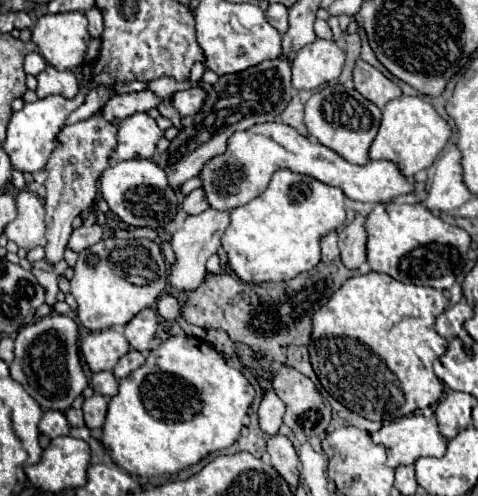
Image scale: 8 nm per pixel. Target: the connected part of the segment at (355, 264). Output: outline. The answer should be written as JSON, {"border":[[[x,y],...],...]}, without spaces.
{"border":[[[357,214],[355,220],[339,232],[339,250],[341,260],[347,268],[359,268],[367,262],[367,232],[365,232],[367,216]]]}

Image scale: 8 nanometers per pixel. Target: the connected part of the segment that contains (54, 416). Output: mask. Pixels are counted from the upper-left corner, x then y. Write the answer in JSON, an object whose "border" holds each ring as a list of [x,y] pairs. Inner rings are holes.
{"border":[[[47,410],[39,422],[39,430],[41,430],[41,434],[45,434],[49,438],[65,436],[65,434],[69,434],[69,422],[63,412]]]}

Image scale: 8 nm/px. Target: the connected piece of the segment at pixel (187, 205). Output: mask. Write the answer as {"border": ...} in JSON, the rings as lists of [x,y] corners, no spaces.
{"border":[[[197,188],[193,190],[189,196],[185,196],[183,200],[183,210],[187,214],[199,214],[203,210],[209,208],[209,202],[207,202],[207,196],[205,196],[205,190],[203,188]]]}

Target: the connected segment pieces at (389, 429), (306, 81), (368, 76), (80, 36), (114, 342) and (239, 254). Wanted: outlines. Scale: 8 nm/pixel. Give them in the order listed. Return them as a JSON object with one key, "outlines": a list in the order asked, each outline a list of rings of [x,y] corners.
{"outlines":[[[[410,414],[384,424],[377,434],[387,448],[387,464],[391,468],[413,464],[421,456],[441,458],[447,450],[447,440],[439,432],[435,415]]],[[[317,38],[299,50],[293,60],[293,86],[297,90],[315,90],[339,78],[345,62],[345,50],[335,40]]],[[[363,60],[355,62],[353,82],[355,82],[355,88],[367,100],[371,100],[373,104],[377,104],[379,108],[383,108],[389,100],[401,96],[401,88],[397,86],[395,80],[387,78],[385,74],[381,74],[377,68],[373,68],[371,64],[367,64]]],[[[65,12],[65,14],[43,14],[39,16],[35,28],[33,28],[33,42],[39,50],[39,54],[45,58],[47,64],[51,64],[57,70],[73,70],[83,64],[87,42],[89,42],[89,30],[87,30],[87,18],[83,12]]],[[[109,328],[101,332],[91,332],[81,340],[81,350],[91,372],[113,370],[121,356],[125,356],[131,346],[119,328]]],[[[279,170],[271,178],[269,186],[251,202],[237,206],[231,212],[231,224],[227,226],[221,242],[229,256],[229,266],[243,282],[279,282],[291,280],[301,272],[309,272],[319,262],[319,242],[325,234],[345,224],[345,194],[341,188],[327,186],[311,176],[297,174],[291,170]]]]}

